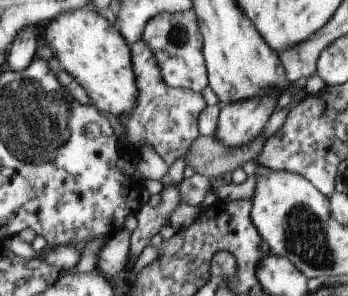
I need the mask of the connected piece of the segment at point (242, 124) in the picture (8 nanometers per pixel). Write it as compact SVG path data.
M262 95L262 97L252 97L252 99L244 99L244 101L224 105L219 113L218 126L214 137L220 139L226 147L232 147L232 149L244 147L246 143L254 141L256 137L260 137L260 134L263 133L266 122L276 109L276 103L276 95Z

